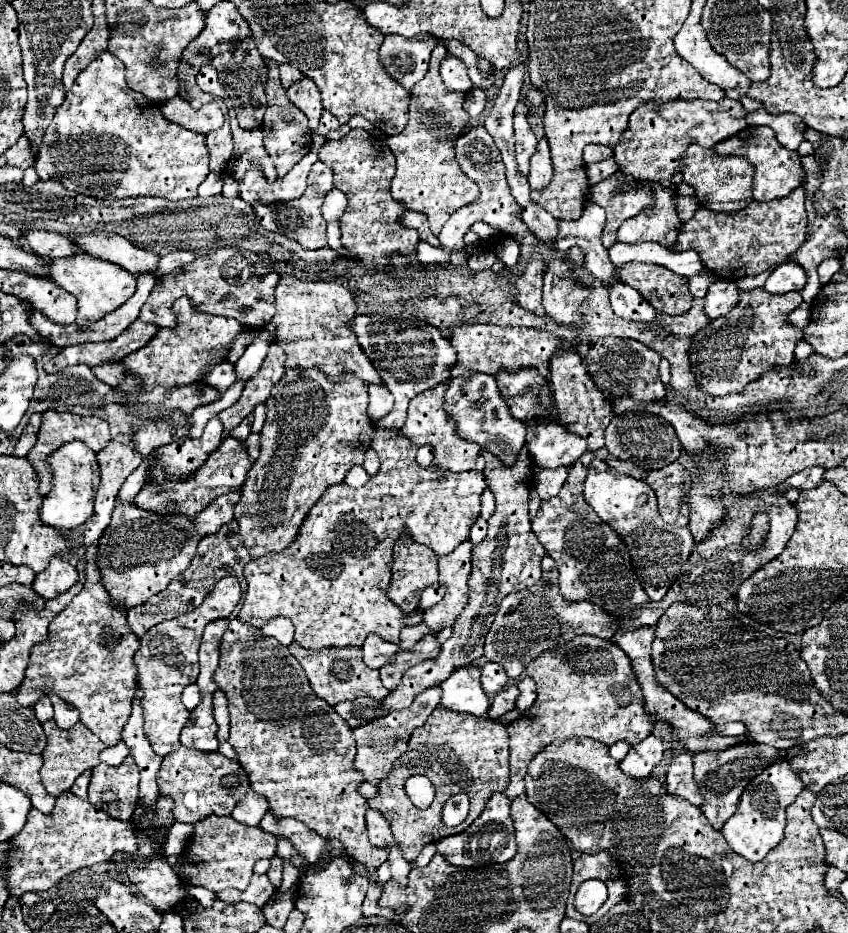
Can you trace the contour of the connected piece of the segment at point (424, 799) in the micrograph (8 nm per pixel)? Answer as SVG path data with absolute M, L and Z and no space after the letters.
M411 776L407 780L405 790L407 790L407 796L411 798L411 802L419 808L427 808L435 796L435 788L433 788L431 780L425 776Z

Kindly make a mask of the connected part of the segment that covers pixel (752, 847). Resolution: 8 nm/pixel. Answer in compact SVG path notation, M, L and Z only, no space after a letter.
M777 760L773 766L767 766L757 778L753 778L753 782L749 782L747 790L741 794L741 802L737 804L735 814L721 828L721 834L725 836L731 850L751 862L763 860L767 852L783 840L785 808L797 798L803 788L803 782L793 774L791 766L785 760Z

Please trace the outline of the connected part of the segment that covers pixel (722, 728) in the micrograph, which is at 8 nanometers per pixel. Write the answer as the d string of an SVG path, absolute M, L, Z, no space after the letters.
M729 722L729 724L719 724L715 726L717 732L725 736L745 736L745 724L743 722Z

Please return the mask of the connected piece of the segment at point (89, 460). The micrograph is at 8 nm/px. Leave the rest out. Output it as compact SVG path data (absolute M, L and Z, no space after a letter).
M69 442L47 458L47 468L51 470L51 492L43 496L39 518L43 524L57 530L73 530L81 526L93 514L93 500L99 486L99 468L95 452L83 442Z

